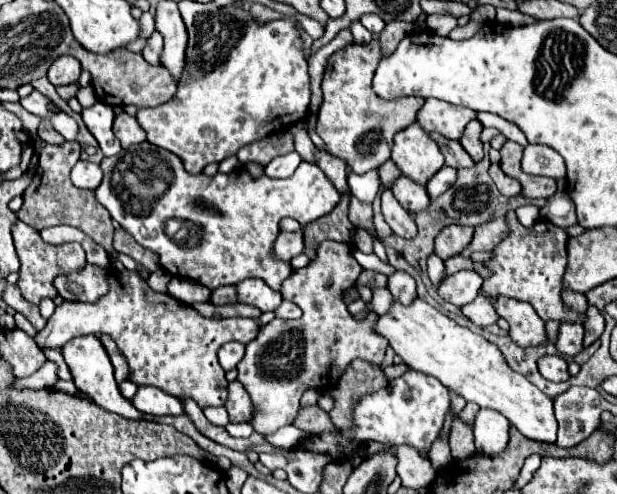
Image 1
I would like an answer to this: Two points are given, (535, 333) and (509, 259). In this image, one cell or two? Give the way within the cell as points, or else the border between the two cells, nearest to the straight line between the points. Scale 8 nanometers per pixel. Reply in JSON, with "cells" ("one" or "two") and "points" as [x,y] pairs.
{"cells":"two","points":[[500,317],[492,303],[493,298],[498,295],[528,302],[535,309],[539,318],[546,323]]}

